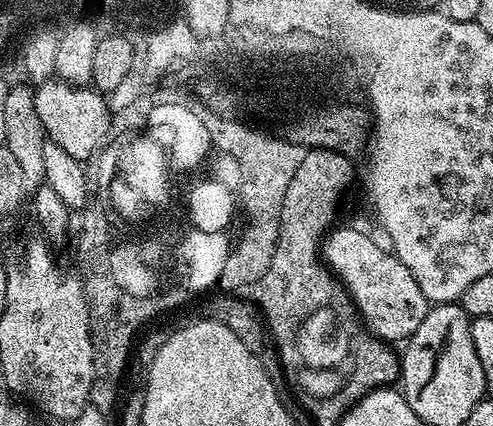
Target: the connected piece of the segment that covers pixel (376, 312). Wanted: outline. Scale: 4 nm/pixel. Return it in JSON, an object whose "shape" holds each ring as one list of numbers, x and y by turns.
{"shape":[[339,227,329,230,322,244,322,258,356,302,365,327,392,345,399,339,411,339,430,306,422,289,418,289,418,281,414,281,414,273,391,250,383,251,366,232,356,227]]}

